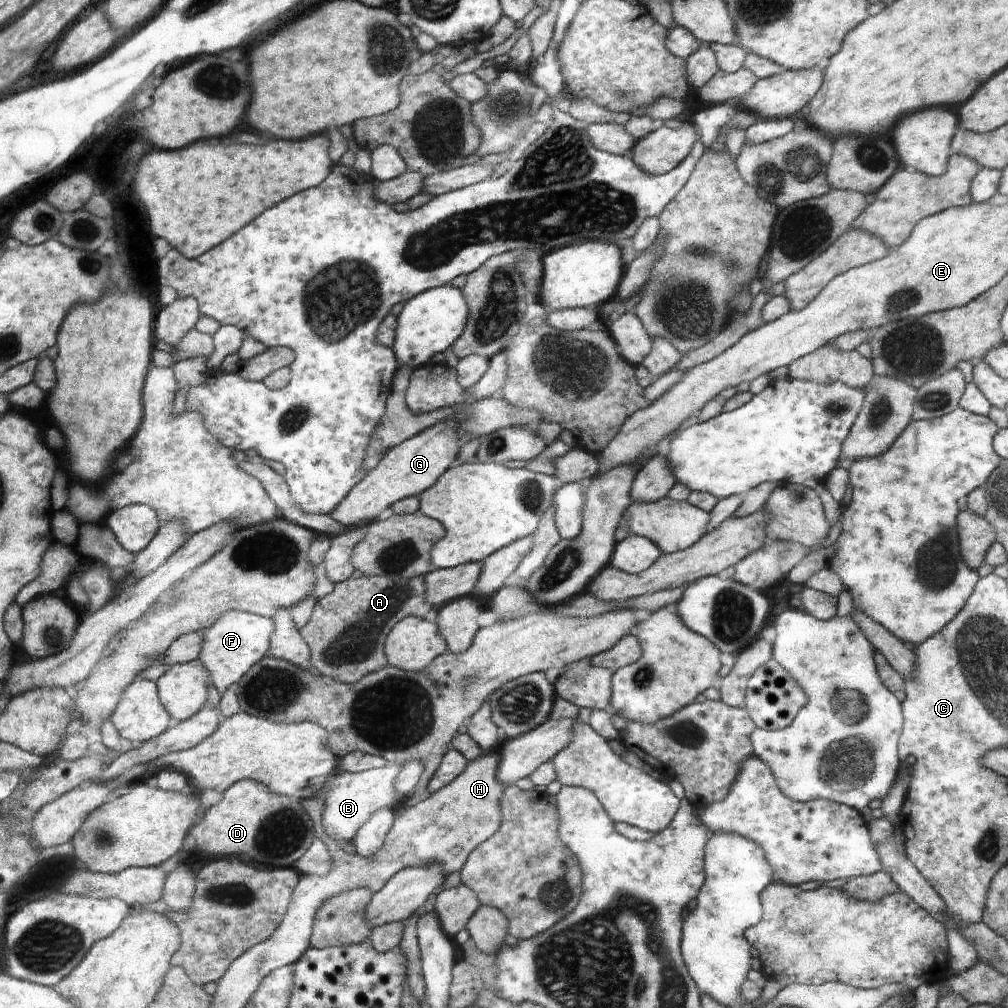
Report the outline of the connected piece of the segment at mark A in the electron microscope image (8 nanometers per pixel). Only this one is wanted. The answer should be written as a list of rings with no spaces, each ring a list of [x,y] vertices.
[[[418,575],[411,579],[385,576],[349,578],[335,583],[334,589],[321,599],[317,599],[308,623],[299,628],[302,638],[310,649],[310,662],[314,669],[328,678],[341,683],[355,683],[374,671],[388,665],[385,645],[389,633],[403,618],[417,616],[430,618],[434,622],[438,618],[439,609],[427,601],[425,575]]]

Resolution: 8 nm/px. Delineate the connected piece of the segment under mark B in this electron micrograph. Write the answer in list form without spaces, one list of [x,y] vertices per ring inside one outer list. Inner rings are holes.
[[[391,763],[390,765],[370,769],[361,773],[339,770],[338,774],[332,779],[329,779],[329,782],[325,783],[328,792],[326,792],[326,809],[323,815],[323,824],[328,835],[336,840],[352,840],[354,836],[357,836],[356,832],[360,832],[361,826],[364,825],[378,809],[398,809],[401,800],[395,789],[395,781],[401,772],[401,766],[402,764]]]

